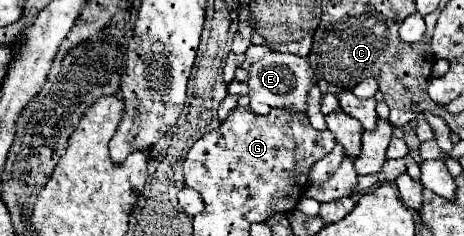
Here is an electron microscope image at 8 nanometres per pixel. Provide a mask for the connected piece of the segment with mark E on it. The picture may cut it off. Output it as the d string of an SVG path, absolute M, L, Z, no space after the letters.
M269 51L265 57L261 57L249 67L249 79L247 79L249 99L251 99L249 107L253 113L259 113L259 115L265 115L269 113L269 109L275 109L275 107L283 107L291 113L305 115L309 91L315 87L315 83L317 83L315 71L311 69L309 59Z

